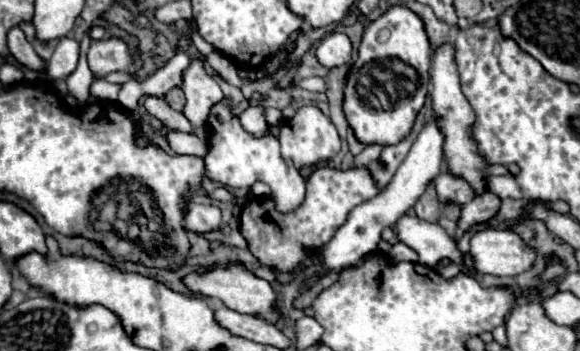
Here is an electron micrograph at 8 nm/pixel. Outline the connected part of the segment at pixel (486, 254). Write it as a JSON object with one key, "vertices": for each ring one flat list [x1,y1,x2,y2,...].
{"vertices":[[483,230,471,236,469,254,481,274,515,276,533,266,535,254,511,230]]}

